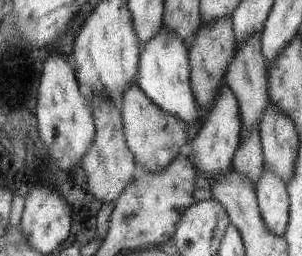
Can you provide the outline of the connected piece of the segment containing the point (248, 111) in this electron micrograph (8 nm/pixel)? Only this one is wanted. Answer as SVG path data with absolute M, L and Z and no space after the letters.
M256 31L234 49L234 57L230 59L226 69L224 84L232 89L238 101L244 135L250 133L260 123L264 107L268 107L268 103L271 103L268 95L268 79L266 79L267 65L261 51L261 32Z

